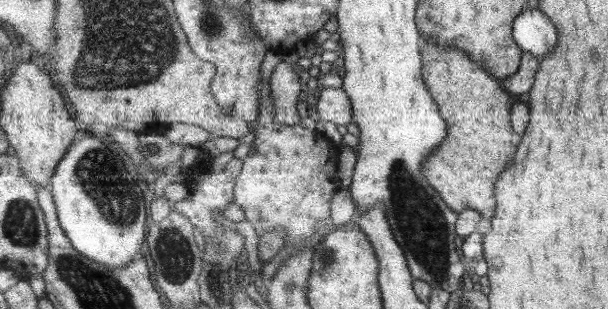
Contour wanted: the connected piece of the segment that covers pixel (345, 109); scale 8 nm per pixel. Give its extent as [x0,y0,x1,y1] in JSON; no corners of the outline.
[315,87,353,126]

